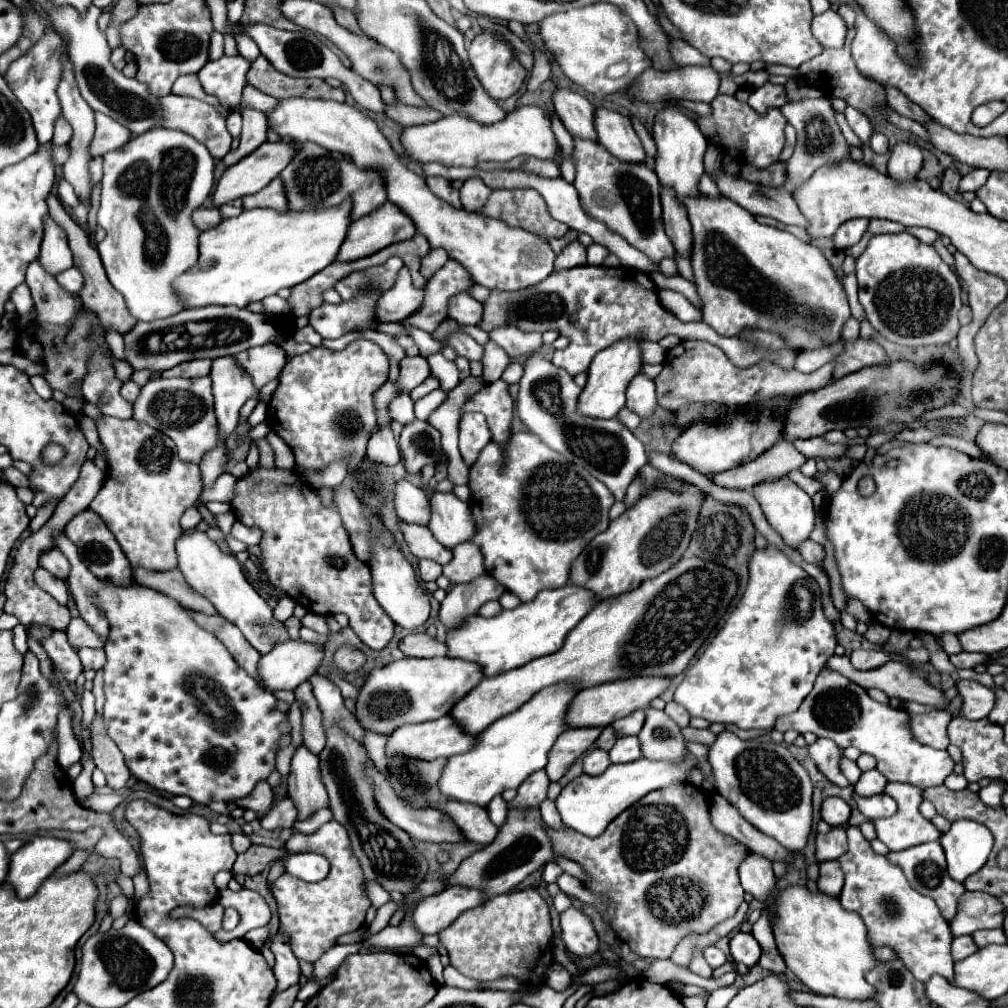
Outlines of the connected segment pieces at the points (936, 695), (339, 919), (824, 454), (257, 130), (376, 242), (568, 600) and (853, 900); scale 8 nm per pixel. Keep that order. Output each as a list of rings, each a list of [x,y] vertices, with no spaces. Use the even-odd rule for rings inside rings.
[[[832,655],[828,661],[826,661],[826,669],[832,669],[840,675],[844,675],[846,679],[850,679],[852,683],[864,687],[864,689],[870,689],[870,687],[876,687],[880,691],[886,691],[888,697],[900,697],[902,701],[916,701],[916,703],[922,703],[922,705],[928,705],[928,707],[936,707],[936,709],[948,709],[950,701],[948,697],[944,695],[942,689],[936,689],[934,685],[930,685],[930,681],[916,673],[914,667],[910,667],[910,663],[904,663],[904,661],[890,661],[890,663],[884,663],[882,667],[878,669],[870,669],[870,671],[858,671],[852,667],[850,659],[846,655],[838,657],[838,655]]]
[[[336,821],[324,823],[316,833],[310,835],[294,831],[294,835],[286,841],[286,849],[320,853],[330,861],[328,877],[318,883],[308,883],[290,873],[284,873],[272,885],[272,895],[278,903],[280,915],[278,931],[288,937],[288,945],[296,959],[314,963],[324,951],[328,951],[334,945],[336,937],[352,933],[364,923],[364,917],[370,907],[370,901],[364,897],[362,889],[364,873],[358,859],[352,853],[346,829]]]
[[[814,437],[814,439],[804,439],[804,441],[794,441],[794,447],[802,453],[802,455],[810,455],[810,457],[822,457],[822,459],[838,459],[844,457],[846,453],[846,445],[831,444],[824,441],[822,437]]]
[[[244,107],[242,109],[242,119],[244,119],[244,129],[242,129],[242,137],[240,137],[240,145],[236,151],[230,151],[222,161],[228,165],[236,163],[238,159],[242,159],[244,155],[252,153],[258,145],[262,145],[266,141],[266,131],[268,131],[268,121],[266,115],[258,109],[252,107]]]
[[[386,201],[382,207],[372,211],[372,215],[350,223],[336,261],[348,263],[368,257],[388,247],[390,243],[398,243],[402,239],[412,237],[414,233],[416,229],[412,221],[400,209],[396,209],[396,205]]]
[[[564,585],[560,589],[540,591],[530,603],[520,603],[516,609],[500,611],[494,617],[468,615],[460,627],[448,631],[446,635],[446,657],[464,659],[478,663],[484,677],[496,677],[510,669],[522,667],[532,659],[550,655],[558,651],[564,637],[574,629],[580,619],[594,607],[594,595],[576,585]]]
[[[848,827],[848,845],[848,853],[838,859],[846,877],[840,905],[846,911],[858,913],[868,929],[870,943],[874,943],[874,947],[890,945],[918,981],[926,983],[932,975],[942,975],[952,981],[954,959],[950,955],[950,945],[954,937],[934,899],[914,891],[900,867],[890,865],[888,859],[876,855],[858,827]]]

